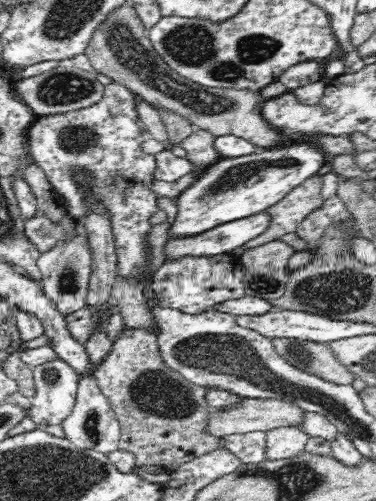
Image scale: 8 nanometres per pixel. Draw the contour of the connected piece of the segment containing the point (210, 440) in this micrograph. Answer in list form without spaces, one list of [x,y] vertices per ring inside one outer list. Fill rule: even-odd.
[[[126,328],[117,335],[109,354],[95,367],[92,373],[98,388],[108,399],[121,427],[119,449],[134,454],[135,466],[150,474],[170,474],[179,465],[192,461],[199,455],[216,451],[222,439],[206,432],[207,419],[212,408],[208,406],[206,389],[189,383],[178,372],[166,366],[159,352],[156,332],[140,328]]]

